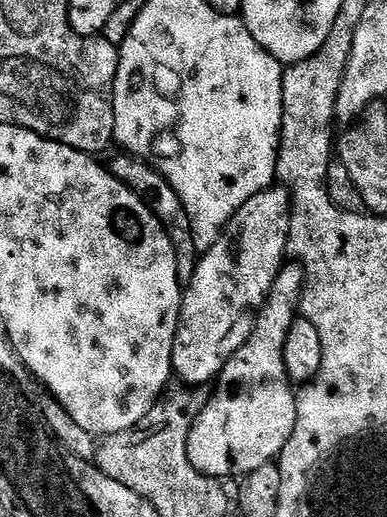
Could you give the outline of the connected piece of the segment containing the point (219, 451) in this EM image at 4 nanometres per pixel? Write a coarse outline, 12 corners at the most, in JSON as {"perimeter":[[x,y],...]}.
{"perimeter":[[287,261],[188,436],[210,478],[273,463],[296,428]]}

